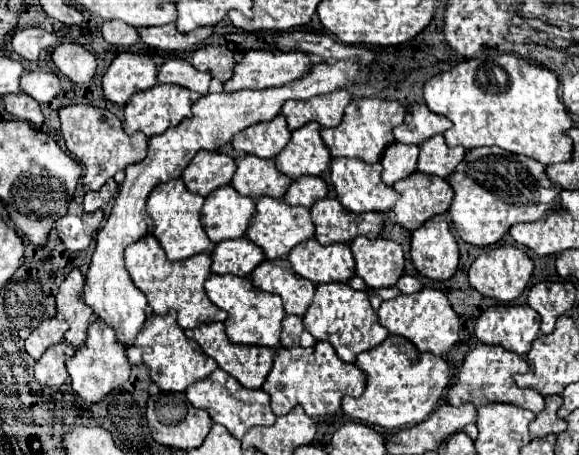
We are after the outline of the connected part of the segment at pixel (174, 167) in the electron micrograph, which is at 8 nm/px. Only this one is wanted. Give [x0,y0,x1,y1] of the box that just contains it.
[84,63,370,347]

